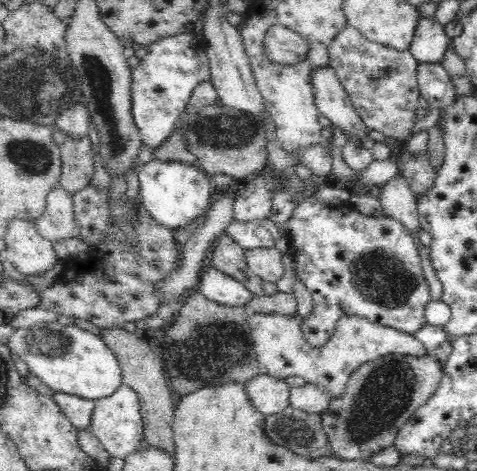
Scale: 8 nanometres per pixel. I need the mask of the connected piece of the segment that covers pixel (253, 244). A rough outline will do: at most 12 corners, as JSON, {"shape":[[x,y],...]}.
{"shape":[[272,220],[236,222],[226,234],[246,250],[274,248],[282,236]]}

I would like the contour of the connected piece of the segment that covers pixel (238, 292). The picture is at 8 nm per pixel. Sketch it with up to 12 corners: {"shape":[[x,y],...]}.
{"shape":[[212,266],[198,288],[222,306],[244,306],[252,298],[242,282]]}

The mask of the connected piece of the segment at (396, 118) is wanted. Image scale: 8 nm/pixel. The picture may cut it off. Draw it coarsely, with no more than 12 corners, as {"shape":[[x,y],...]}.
{"shape":[[346,26],[330,66],[370,134],[408,140],[418,60]]}

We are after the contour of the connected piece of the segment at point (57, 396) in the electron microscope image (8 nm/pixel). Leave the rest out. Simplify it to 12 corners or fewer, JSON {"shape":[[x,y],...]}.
{"shape":[[54,392],[52,400],[76,430],[90,428],[94,400]]}

